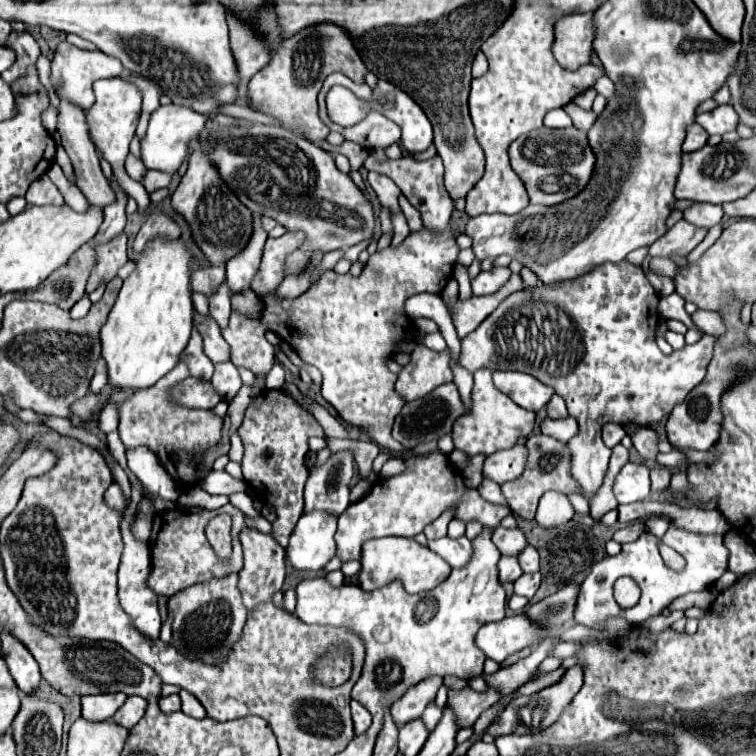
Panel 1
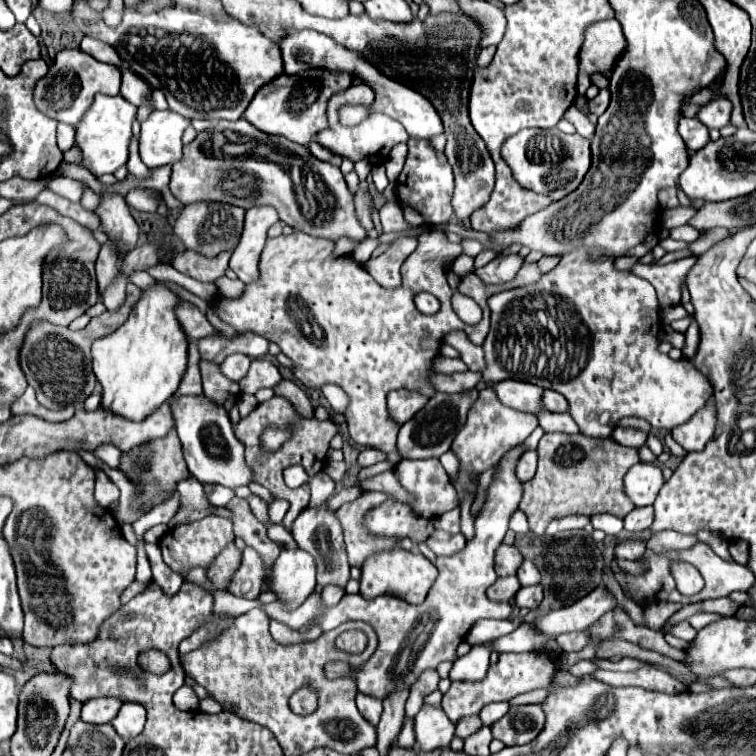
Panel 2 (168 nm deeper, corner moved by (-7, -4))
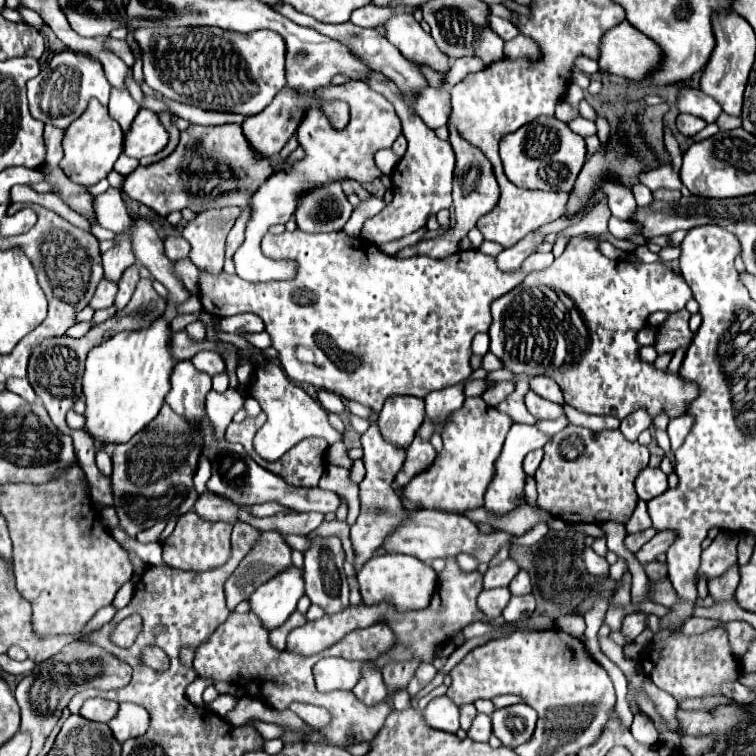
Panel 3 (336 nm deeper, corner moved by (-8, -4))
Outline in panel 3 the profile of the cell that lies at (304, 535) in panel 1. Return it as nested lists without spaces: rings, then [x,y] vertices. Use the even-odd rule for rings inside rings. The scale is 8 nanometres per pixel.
[[[288,566],[254,590],[254,594],[250,596],[250,606],[252,612],[262,618],[264,628],[272,630],[286,622],[286,618],[296,610],[296,604],[302,596],[302,570],[296,566]]]

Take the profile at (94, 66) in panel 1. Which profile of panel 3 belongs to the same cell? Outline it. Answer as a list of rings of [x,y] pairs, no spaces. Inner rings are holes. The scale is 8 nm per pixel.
[[[64,50],[56,54],[36,78],[28,80],[30,112],[40,122],[46,122],[46,124],[52,122],[54,126],[68,128],[86,110],[90,98],[98,98],[106,106],[110,98],[110,90],[112,86],[108,84],[104,76],[104,68],[98,60],[80,52]]]

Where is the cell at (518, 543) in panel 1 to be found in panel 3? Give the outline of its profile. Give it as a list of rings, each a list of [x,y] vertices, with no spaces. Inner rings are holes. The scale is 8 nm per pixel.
[[[506,558],[502,564],[492,566],[484,574],[484,588],[498,588],[498,586],[508,586],[510,580],[518,572],[518,564],[514,558]]]

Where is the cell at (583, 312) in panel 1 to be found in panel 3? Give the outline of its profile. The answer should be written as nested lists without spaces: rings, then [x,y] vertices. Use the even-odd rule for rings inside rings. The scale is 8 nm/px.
[[[574,236],[570,238],[564,254],[556,258],[550,268],[528,274],[520,286],[492,302],[492,324],[488,332],[490,352],[500,358],[500,362],[512,374],[550,376],[560,386],[566,404],[584,414],[612,414],[616,418],[626,418],[628,414],[644,408],[652,420],[660,414],[666,414],[670,420],[674,420],[686,414],[688,406],[700,396],[700,386],[680,376],[680,372],[670,372],[668,368],[658,370],[654,368],[654,364],[642,362],[638,354],[640,344],[636,340],[636,334],[646,326],[646,320],[652,312],[678,312],[690,298],[692,292],[684,278],[680,278],[666,266],[632,266],[626,260],[610,260],[600,252],[600,242],[594,236]],[[544,288],[552,288],[560,298],[544,298]],[[556,336],[564,340],[564,348],[560,350],[560,358],[556,358],[554,362]]]

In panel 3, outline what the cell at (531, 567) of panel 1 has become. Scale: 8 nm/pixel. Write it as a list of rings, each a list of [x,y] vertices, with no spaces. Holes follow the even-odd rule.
[[[520,570],[514,580],[510,582],[508,586],[512,590],[512,596],[524,596],[524,594],[530,594],[532,592],[532,584],[530,584],[530,576],[526,570]]]

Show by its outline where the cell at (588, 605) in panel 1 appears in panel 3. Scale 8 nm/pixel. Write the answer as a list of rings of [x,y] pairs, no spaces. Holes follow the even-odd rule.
[[[720,532],[712,544],[702,550],[702,564],[696,572],[696,584],[706,578],[706,582],[710,582],[712,578],[722,576],[730,564],[736,562],[736,544],[738,544],[738,536],[732,532]]]

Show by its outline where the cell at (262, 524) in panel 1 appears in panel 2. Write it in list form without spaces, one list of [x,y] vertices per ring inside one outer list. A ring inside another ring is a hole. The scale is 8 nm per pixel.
[[[193,476],[189,480],[181,482],[177,486],[177,492],[179,492],[181,506],[179,506],[179,512],[173,516],[173,520],[169,522],[169,528],[175,528],[175,526],[181,526],[181,524],[205,518],[209,514],[219,514],[219,516],[228,519],[233,517],[233,514],[229,514],[226,508],[217,508],[207,500],[203,484],[197,482]]]

